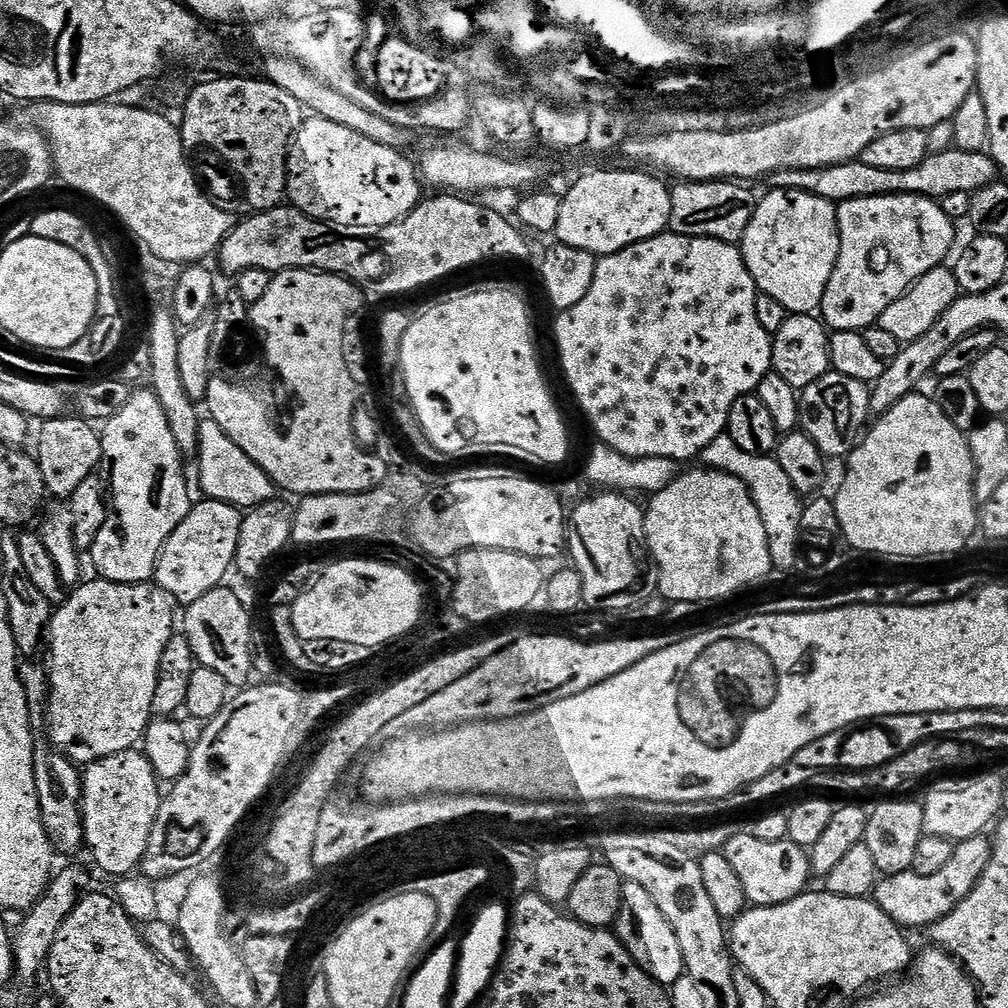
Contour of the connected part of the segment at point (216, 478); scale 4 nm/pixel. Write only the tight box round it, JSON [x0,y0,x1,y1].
[195,418,278,510]

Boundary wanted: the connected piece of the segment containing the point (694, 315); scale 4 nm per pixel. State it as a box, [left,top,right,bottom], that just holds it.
[556,230,773,462]

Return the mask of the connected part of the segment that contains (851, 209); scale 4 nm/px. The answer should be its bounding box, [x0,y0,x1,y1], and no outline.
[818,196,957,332]

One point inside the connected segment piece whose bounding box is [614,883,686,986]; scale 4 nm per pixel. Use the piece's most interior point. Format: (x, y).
(645, 935)

